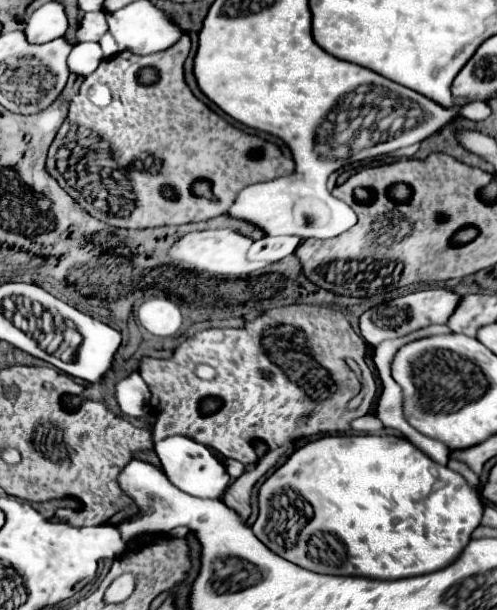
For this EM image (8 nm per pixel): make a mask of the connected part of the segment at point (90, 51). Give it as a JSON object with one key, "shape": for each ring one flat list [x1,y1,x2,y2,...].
{"shape":[[77,43,73,47,67,63,69,63,71,73,89,77,103,59,105,59,105,55,103,55,99,43]]}

